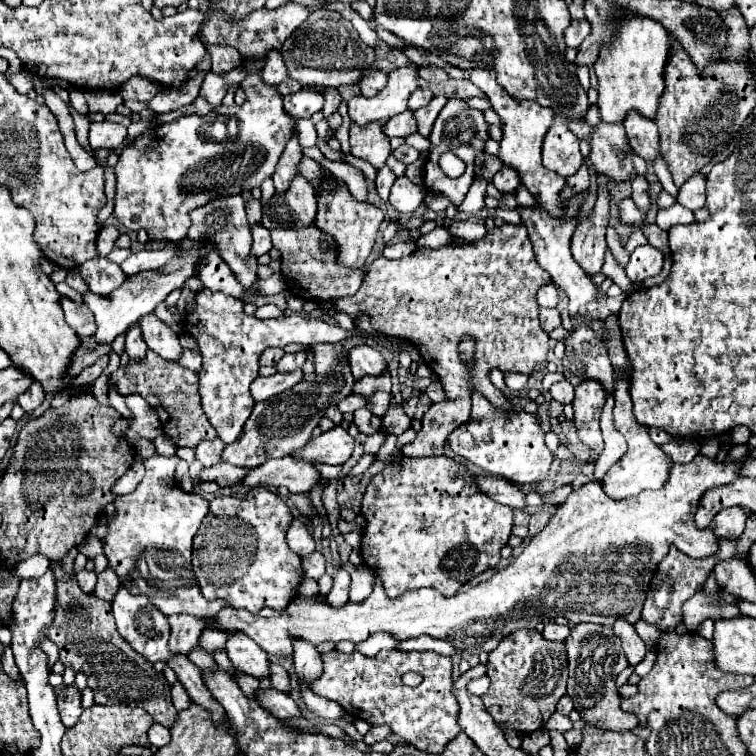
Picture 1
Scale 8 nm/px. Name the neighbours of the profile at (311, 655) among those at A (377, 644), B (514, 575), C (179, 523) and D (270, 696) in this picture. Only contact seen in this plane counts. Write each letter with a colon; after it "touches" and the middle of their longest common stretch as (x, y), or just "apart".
A: apart
B: touches (301, 639)
C: apart
D: apart

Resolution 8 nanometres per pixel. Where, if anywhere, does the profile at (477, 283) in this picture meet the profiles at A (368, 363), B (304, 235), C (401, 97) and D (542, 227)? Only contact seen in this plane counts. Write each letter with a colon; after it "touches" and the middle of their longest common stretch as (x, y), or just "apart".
A: apart
B: touches (352, 294)
C: apart
D: touches (534, 254)

